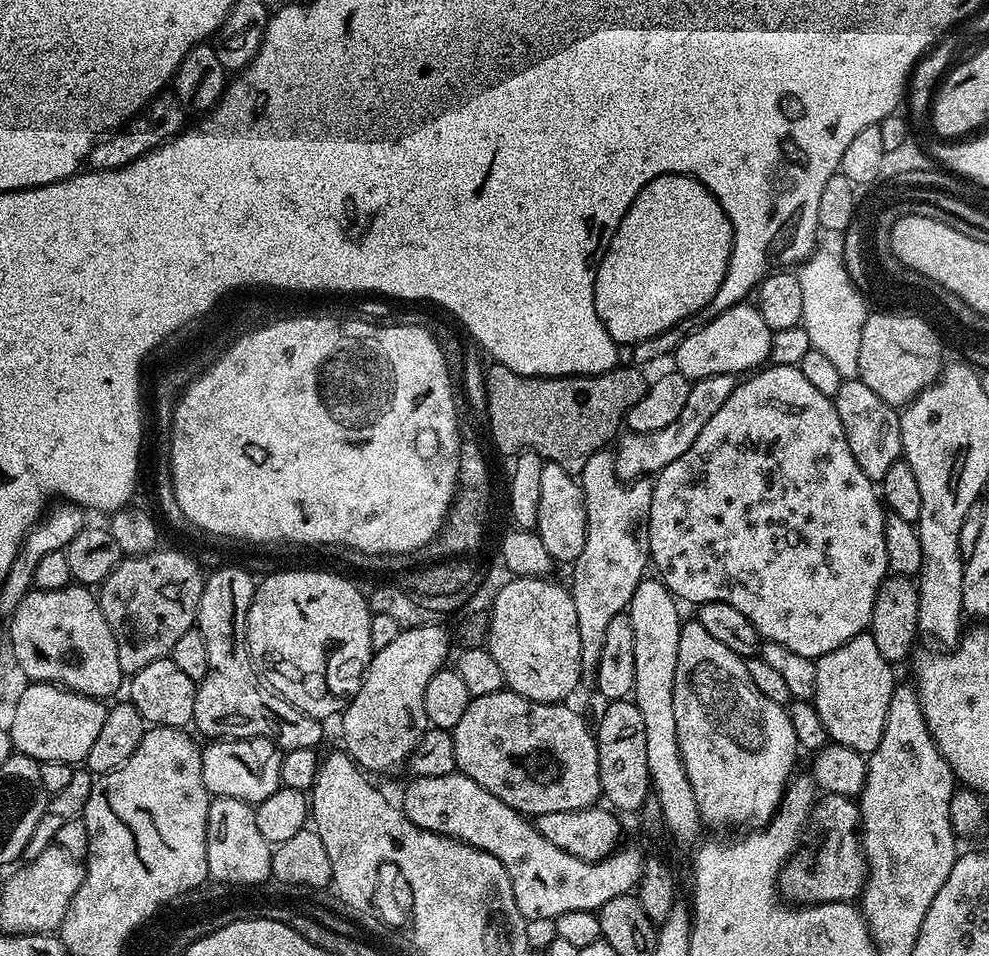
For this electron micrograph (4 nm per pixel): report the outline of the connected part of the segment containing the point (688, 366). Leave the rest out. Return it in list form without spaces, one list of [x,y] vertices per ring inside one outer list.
[[[755,303],[735,304],[714,319],[701,323],[689,336],[682,338],[674,353],[675,371],[680,372],[690,382],[718,374],[736,376],[751,373],[771,357],[773,335],[774,332],[763,321]]]

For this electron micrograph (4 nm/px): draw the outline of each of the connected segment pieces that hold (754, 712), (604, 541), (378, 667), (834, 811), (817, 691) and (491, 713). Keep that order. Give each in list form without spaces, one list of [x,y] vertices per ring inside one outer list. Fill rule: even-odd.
[[[695,618],[689,619],[689,624],[687,621],[681,623],[680,626],[678,656],[674,666],[672,702],[674,730],[676,731],[678,750],[680,751],[680,761],[690,784],[690,790],[694,796],[700,820],[705,825],[713,824],[714,827],[720,828],[723,824],[744,824],[747,820],[758,819],[759,816],[764,816],[763,818],[771,817],[780,805],[780,799],[794,770],[792,769],[792,759],[796,756],[796,728],[788,721],[788,716],[784,713],[786,711],[785,705],[778,702],[770,702],[770,698],[766,698],[766,694],[762,694],[762,690],[758,690],[754,686],[754,682],[750,682],[750,674],[744,668],[744,660],[740,655],[734,650],[727,648],[722,642],[718,642],[718,638],[714,638],[709,634]]]
[[[606,450],[587,457],[578,479],[586,508],[586,540],[583,542],[582,552],[572,562],[568,589],[578,619],[579,679],[582,684],[584,682],[591,685],[596,678],[606,626],[612,616],[627,609],[634,590],[644,578],[644,568],[647,569],[648,566],[647,549],[641,532],[648,504],[652,501],[652,483],[646,478],[625,482],[620,480],[613,464],[613,455]]]
[[[420,624],[417,628],[405,627],[373,651],[359,687],[343,705],[344,717],[340,720],[340,732],[344,735],[343,751],[351,756],[361,769],[369,773],[388,772],[391,768],[399,766],[400,759],[404,756],[403,750],[400,749],[400,739],[411,730],[412,719],[421,711],[426,682],[438,669],[445,667],[449,656],[448,632],[440,624]]]
[[[825,792],[817,795],[811,819],[820,820],[828,833],[813,852],[797,851],[780,867],[778,891],[785,901],[805,903],[848,902],[857,895],[862,884],[862,853],[860,851],[860,810],[851,796]]]
[[[868,630],[857,633],[852,640],[847,640],[837,648],[815,657],[814,663],[816,673],[811,703],[816,704],[816,716],[820,719],[825,734],[828,735],[825,737],[833,744],[850,746],[861,754],[871,754],[882,736],[892,692],[898,687],[898,680],[892,673],[893,665],[886,658],[882,658],[878,645],[874,643],[871,631]]]
[[[511,690],[486,692],[481,696],[473,695],[465,706],[461,717],[458,718],[456,724],[450,729],[455,767],[459,769],[459,771],[466,773],[470,778],[474,778],[474,782],[478,782],[478,786],[490,790],[490,794],[494,794],[494,798],[506,802],[506,806],[510,806],[515,812],[527,814],[532,818],[535,818],[538,814],[542,814],[543,812],[553,812],[554,810],[593,807],[602,796],[600,779],[596,773],[596,737],[593,729],[590,727],[589,721],[587,724],[574,709],[567,708],[566,705],[567,703],[564,702],[557,702],[555,704],[538,702],[537,700],[531,700],[525,696],[520,696],[517,692]]]

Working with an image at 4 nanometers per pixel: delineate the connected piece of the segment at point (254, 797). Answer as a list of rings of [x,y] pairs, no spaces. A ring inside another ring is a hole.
[[[268,737],[216,738],[205,744],[200,754],[200,774],[212,796],[238,798],[255,806],[276,791],[282,752]]]

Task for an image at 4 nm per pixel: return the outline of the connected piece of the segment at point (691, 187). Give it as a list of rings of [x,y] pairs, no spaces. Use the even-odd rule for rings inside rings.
[[[671,172],[651,180],[637,194],[632,205],[626,210],[618,230],[612,236],[612,240],[608,243],[607,248],[604,249],[596,265],[596,281],[594,282],[595,312],[598,314],[602,324],[606,326],[607,333],[610,334],[613,343],[618,346],[636,342],[637,344],[643,343],[660,333],[664,333],[678,322],[691,319],[699,314],[710,302],[710,298],[714,298],[714,294],[718,294],[718,290],[722,286],[722,278],[728,275],[728,263],[730,262],[731,253],[732,223],[726,214],[726,210],[722,210],[718,198],[714,198],[714,194],[710,194],[710,190],[705,184],[698,182],[693,176],[683,176],[677,172]]]

